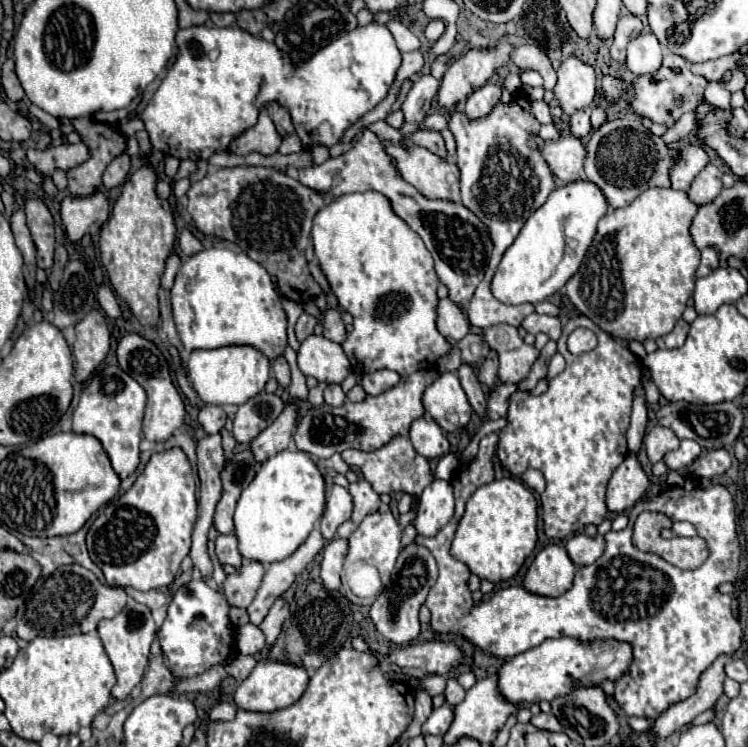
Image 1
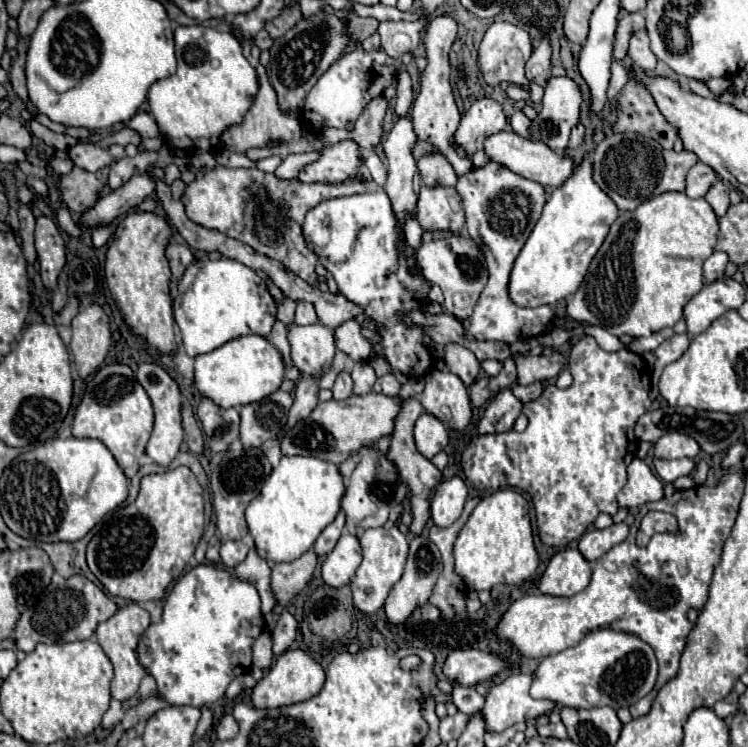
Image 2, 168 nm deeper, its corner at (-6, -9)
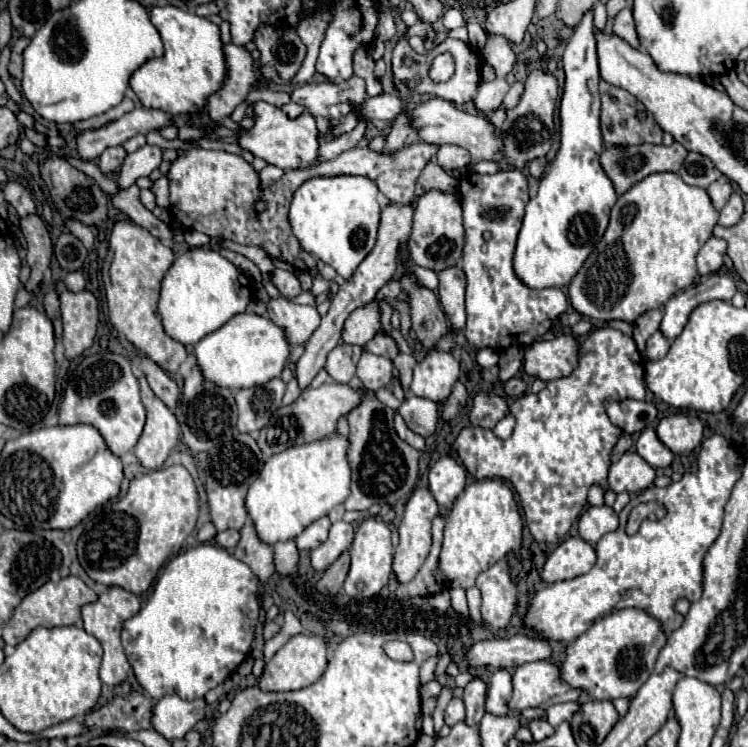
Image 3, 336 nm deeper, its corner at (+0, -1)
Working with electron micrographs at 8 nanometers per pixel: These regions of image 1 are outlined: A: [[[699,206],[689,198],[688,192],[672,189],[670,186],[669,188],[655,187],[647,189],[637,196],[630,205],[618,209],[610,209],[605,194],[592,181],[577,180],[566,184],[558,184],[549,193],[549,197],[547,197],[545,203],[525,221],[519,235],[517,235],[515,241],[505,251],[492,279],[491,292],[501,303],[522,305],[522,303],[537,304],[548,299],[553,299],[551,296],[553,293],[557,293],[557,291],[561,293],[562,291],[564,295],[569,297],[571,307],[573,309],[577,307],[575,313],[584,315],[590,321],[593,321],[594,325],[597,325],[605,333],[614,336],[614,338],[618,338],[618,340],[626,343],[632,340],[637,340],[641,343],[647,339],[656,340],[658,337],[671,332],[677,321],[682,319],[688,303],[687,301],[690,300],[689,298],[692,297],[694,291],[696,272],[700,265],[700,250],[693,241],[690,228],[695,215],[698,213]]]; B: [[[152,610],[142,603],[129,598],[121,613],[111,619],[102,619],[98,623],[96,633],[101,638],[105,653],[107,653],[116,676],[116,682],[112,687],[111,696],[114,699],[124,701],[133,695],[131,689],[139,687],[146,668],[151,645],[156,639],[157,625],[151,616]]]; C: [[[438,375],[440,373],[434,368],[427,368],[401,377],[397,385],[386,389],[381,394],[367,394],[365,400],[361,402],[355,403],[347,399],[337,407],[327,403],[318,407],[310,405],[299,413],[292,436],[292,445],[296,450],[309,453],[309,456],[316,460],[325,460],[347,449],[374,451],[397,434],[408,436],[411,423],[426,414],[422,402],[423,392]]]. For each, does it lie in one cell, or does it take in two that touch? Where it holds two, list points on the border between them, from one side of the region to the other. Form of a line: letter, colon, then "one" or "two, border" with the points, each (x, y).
A: two, border (610, 209), (598, 221), (594, 236), (578, 268), (563, 285), (562, 291)
B: one
C: one

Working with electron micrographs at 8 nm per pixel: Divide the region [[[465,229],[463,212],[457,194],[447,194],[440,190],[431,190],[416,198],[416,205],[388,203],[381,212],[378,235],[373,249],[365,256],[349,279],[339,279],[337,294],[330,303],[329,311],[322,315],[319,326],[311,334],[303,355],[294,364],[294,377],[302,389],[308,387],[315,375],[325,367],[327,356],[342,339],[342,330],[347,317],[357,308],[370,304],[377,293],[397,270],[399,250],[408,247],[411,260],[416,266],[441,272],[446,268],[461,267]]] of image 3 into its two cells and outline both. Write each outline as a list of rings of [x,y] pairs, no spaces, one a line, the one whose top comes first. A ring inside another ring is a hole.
[[[431,190],[416,198],[411,234],[406,244],[416,266],[436,273],[446,268],[461,267],[464,244],[463,212],[457,194]]]
[[[388,203],[381,212],[378,235],[373,249],[365,256],[359,266],[354,270],[352,277],[349,279],[339,279],[337,294],[334,295],[330,303],[329,311],[322,315],[319,326],[311,334],[306,345],[303,355],[294,364],[294,377],[302,389],[308,387],[313,381],[315,375],[325,367],[327,356],[342,339],[342,330],[347,317],[357,308],[370,304],[377,293],[389,280],[392,280],[395,270],[397,270],[397,260],[400,256],[399,250],[406,247],[408,238],[411,234],[412,217],[414,206],[412,204],[403,205],[397,203]]]

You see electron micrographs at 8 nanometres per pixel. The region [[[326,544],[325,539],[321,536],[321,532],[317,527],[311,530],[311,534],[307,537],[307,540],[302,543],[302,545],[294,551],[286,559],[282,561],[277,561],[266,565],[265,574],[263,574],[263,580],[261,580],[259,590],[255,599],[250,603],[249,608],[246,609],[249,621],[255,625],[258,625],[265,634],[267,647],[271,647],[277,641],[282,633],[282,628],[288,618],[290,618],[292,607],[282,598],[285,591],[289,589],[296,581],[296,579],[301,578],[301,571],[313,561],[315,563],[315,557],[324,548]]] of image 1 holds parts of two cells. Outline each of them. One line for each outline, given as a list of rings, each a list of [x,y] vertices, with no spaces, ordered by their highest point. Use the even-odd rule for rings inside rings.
[[[317,527],[311,530],[307,540],[286,559],[266,565],[263,580],[261,580],[259,590],[255,599],[246,609],[249,621],[255,625],[260,625],[271,609],[271,606],[278,597],[282,597],[296,581],[301,578],[301,571],[313,561],[324,548],[325,539]]]
[[[278,597],[267,612],[265,620],[258,625],[265,634],[267,647],[273,646],[280,637],[286,620],[290,618],[291,609],[292,607],[282,597]]]

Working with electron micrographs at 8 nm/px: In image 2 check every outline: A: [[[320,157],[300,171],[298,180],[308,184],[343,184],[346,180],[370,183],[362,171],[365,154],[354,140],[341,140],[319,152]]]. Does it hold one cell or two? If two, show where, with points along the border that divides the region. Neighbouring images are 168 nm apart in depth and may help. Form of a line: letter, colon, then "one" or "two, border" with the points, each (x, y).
A: one

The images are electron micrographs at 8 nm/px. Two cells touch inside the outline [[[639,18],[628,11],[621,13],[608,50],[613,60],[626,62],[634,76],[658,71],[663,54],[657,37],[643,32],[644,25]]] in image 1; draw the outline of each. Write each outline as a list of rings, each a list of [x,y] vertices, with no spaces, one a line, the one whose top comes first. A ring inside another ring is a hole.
[[[625,11],[621,13],[614,31],[613,42],[608,52],[618,62],[626,62],[626,47],[630,39],[643,32],[644,25],[638,15]]]
[[[653,33],[637,34],[626,47],[626,66],[634,76],[654,73],[662,64],[663,48]]]

